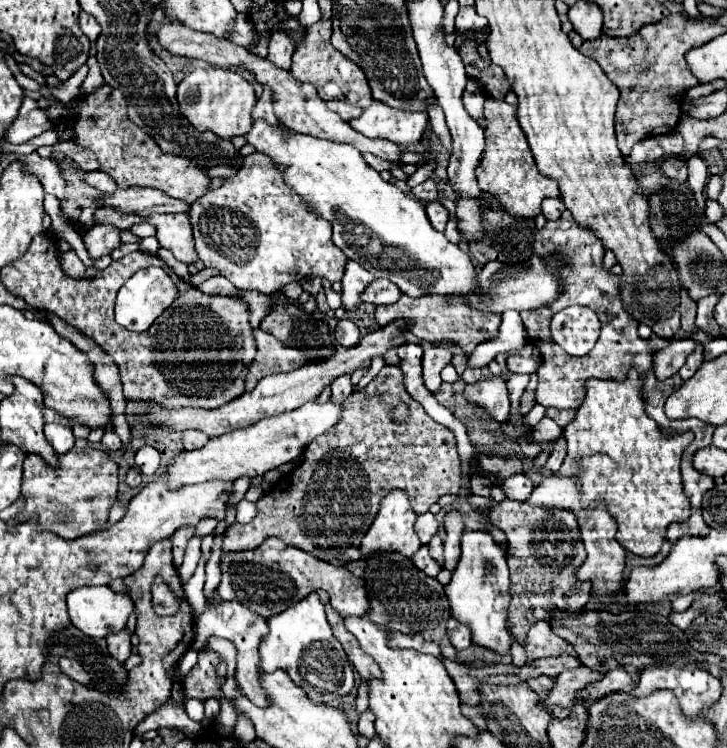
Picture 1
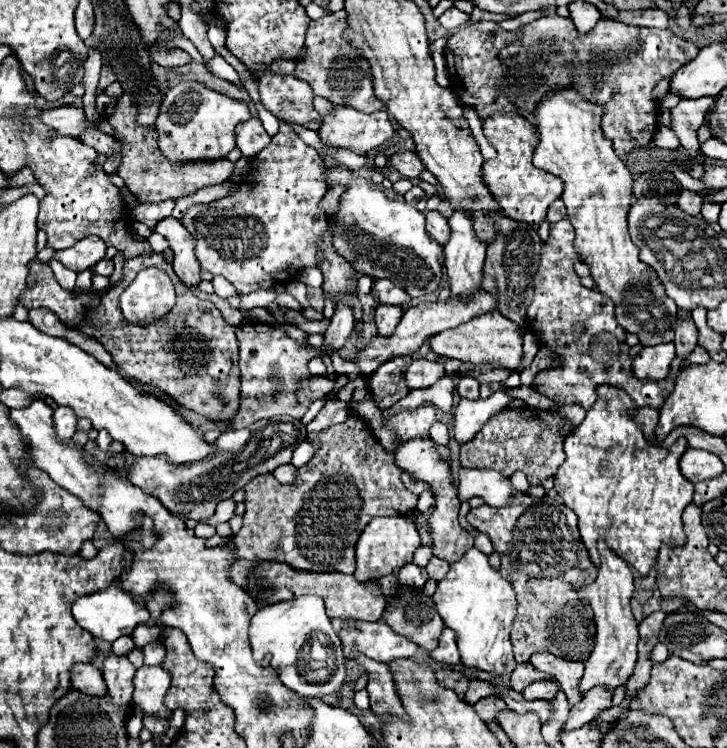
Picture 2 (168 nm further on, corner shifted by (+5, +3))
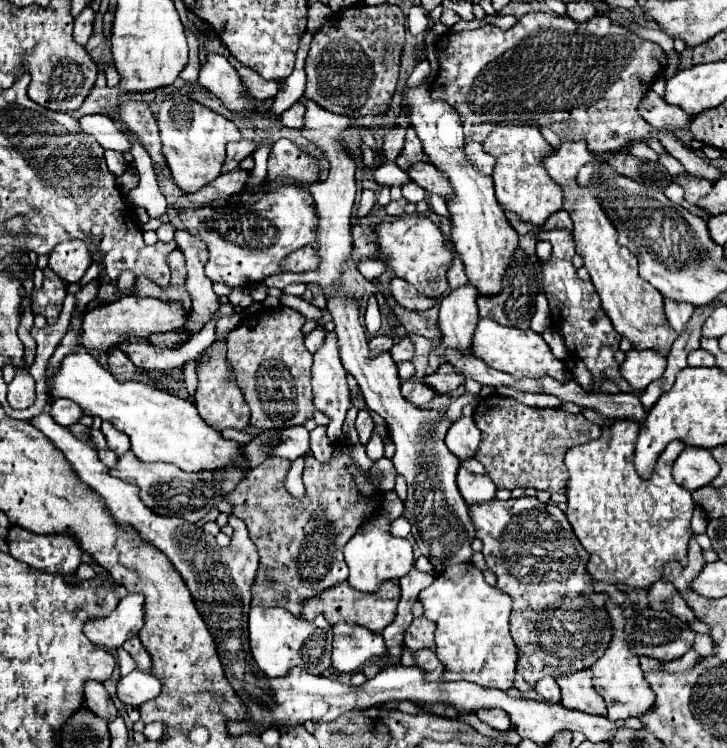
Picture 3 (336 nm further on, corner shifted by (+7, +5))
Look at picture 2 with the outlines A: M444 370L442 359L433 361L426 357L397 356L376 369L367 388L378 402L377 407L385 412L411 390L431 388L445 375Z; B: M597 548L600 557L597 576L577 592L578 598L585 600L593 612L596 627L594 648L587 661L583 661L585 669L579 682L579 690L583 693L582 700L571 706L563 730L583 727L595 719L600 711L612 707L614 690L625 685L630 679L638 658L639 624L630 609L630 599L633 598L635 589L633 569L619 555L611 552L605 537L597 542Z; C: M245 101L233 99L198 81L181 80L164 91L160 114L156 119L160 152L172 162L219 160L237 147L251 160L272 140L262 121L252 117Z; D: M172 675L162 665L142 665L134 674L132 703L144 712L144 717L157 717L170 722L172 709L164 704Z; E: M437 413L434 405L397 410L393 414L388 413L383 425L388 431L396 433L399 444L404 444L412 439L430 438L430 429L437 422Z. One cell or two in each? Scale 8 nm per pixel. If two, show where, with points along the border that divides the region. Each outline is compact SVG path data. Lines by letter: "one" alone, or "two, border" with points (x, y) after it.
A: two, border (413, 359), (404, 371), (404, 383), (411, 389)
B: two, border (613, 690), (603, 684), (596, 684), (583, 693)
C: two, border (250, 115), (234, 130), (236, 146)
D: one
E: one

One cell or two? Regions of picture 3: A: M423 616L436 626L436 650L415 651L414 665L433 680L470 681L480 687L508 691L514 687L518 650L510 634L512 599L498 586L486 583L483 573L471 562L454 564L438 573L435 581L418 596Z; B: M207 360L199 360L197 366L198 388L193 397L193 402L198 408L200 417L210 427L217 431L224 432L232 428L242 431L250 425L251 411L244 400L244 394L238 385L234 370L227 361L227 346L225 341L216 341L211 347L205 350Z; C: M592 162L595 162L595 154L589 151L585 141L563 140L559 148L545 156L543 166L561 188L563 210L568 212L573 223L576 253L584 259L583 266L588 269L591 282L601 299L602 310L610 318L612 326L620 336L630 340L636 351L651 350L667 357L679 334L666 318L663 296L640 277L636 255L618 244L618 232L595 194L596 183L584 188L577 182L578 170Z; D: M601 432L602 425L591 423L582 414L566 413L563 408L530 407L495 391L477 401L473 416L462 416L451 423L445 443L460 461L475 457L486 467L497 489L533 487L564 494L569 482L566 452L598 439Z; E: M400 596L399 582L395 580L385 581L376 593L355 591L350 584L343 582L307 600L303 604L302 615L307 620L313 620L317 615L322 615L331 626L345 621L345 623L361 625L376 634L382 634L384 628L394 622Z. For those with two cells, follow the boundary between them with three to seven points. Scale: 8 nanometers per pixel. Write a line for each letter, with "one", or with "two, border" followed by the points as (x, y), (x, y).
A: two, border (435, 651), (443, 667), (440, 678)
B: one
C: one
D: two, border (473, 416), (473, 420), (480, 431), (475, 456)
E: one

